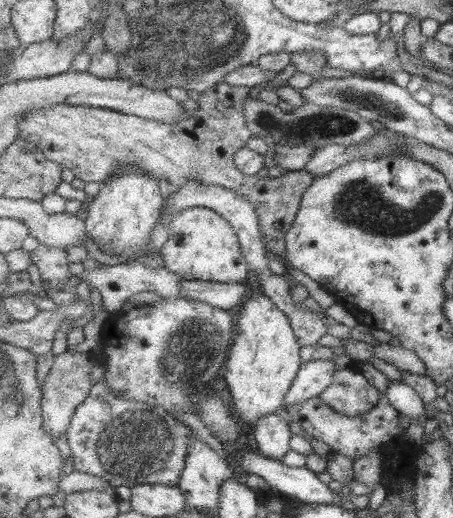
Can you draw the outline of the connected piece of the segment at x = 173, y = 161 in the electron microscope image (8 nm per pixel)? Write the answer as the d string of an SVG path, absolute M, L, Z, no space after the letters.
M221 81L218 85L201 93L200 98L197 101L199 108L188 111L190 116L176 122L175 124L163 124L157 120L149 120L148 118L141 118L140 116L130 115L129 113L115 112L113 109L97 108L89 105L52 104L51 106L31 111L28 115L25 115L24 119L21 119L20 122L19 135L25 140L35 144L35 146L37 146L37 148L45 154L49 161L56 161L62 167L66 167L74 173L76 178L83 180L85 183L97 182L102 185L107 179L112 178L113 175L116 175L117 171L121 171L121 168L131 168L131 166L135 166L135 168L141 168L141 170L147 171L149 174L159 177L160 179L166 178L170 182L170 188L173 192L180 191L180 188L184 187L189 181L199 181L208 185L222 186L223 188L237 191L238 193L241 193L250 203L253 203L257 207L257 212L260 218L261 232L266 236L264 240L267 244L267 249L270 249L273 254L284 260L287 252L287 234L289 229L293 226L296 216L302 207L303 197L306 195L309 188L311 188L311 185L319 177L316 177L313 173L310 173L304 169L301 171L291 171L277 178L266 177L263 179L259 178L259 175L247 176L244 172L241 172L240 169L237 169L236 154L242 148L245 148L247 146L247 142L254 137L254 134L248 125L248 118L246 117L246 102L250 99L249 94L251 94L251 87L237 86Z

